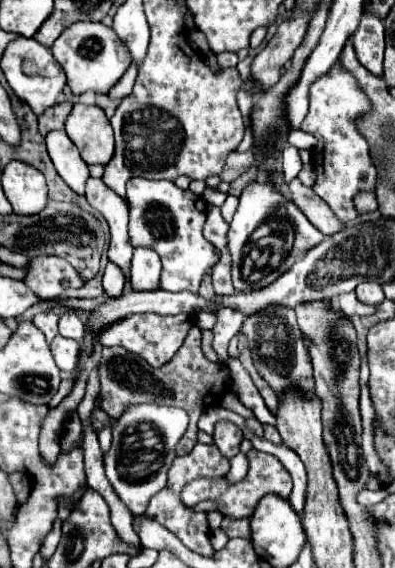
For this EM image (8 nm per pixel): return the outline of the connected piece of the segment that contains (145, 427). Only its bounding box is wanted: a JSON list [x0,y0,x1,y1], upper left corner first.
[104,403,188,517]

